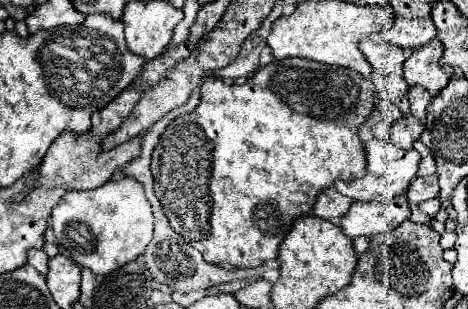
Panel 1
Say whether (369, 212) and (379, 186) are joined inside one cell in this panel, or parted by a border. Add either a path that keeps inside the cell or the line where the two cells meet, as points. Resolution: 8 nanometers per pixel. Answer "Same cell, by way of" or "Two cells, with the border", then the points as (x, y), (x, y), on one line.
Two cells, with the border (356, 201), (391, 203), (396, 197), (405, 194)

